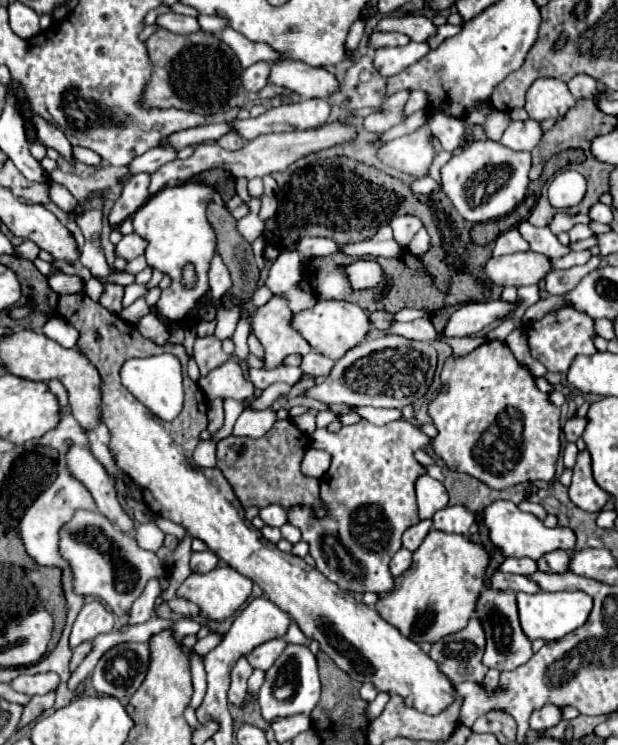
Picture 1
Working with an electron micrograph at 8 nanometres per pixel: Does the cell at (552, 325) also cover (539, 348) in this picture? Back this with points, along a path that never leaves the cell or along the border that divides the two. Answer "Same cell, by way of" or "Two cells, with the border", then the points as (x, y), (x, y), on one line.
Same cell, by way of (549, 337)

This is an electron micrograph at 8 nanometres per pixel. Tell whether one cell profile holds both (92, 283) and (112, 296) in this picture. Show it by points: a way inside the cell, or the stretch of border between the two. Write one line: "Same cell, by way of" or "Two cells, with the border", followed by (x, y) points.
Two cells, with the border (99, 301), (100, 296), (102, 296), (102, 292), (104, 291), (103, 282)

